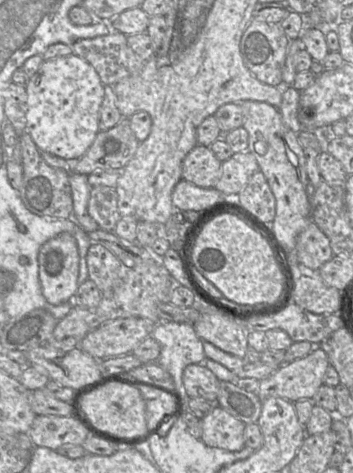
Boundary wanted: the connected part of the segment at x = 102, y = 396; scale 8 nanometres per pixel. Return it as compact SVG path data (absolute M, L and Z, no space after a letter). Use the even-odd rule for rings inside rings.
M120 382L106 383L79 396L73 409L90 429L107 436L133 437L147 429L146 402L138 387Z

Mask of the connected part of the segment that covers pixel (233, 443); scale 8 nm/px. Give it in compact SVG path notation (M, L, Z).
M215 405L211 412L202 418L200 440L210 447L240 451L245 447L243 436L245 425L226 410Z

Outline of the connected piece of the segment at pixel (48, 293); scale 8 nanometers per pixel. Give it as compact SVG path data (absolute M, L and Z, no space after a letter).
M63 232L45 242L38 254L42 294L52 305L72 302L79 286L79 252L75 239Z

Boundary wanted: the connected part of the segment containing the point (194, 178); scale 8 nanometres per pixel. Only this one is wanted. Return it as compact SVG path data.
M197 145L183 160L182 179L198 187L214 187L220 178L222 163L209 147Z

